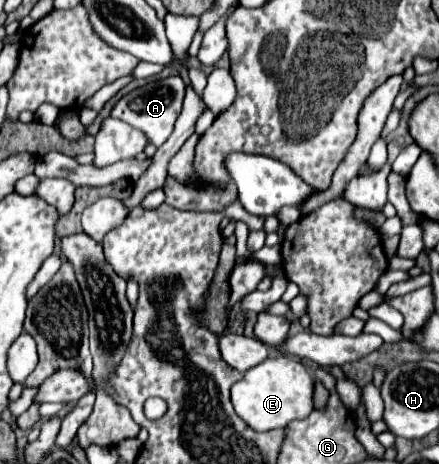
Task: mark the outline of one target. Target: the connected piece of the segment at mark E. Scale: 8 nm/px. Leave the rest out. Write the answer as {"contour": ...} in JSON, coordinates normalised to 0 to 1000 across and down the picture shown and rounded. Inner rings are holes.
{"contour":[[[615,769],[597,778],[592,787],[583,787],[574,800],[560,800],[556,817],[528,830],[528,873],[538,890],[583,929],[615,929],[615,925],[651,920],[661,907],[692,903],[715,886],[715,821],[720,817],[683,778],[661,774],[661,769]]]}

